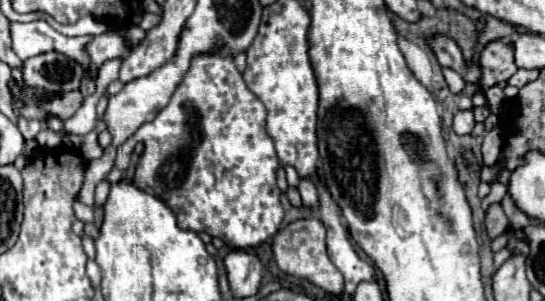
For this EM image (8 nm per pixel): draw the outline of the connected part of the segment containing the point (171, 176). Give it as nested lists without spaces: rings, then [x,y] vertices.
[[[211,53],[211,55],[197,55],[191,63],[191,69],[187,71],[187,75],[183,77],[181,85],[177,87],[177,91],[173,93],[169,105],[151,121],[151,123],[145,123],[137,133],[135,133],[135,139],[137,141],[143,141],[145,143],[145,153],[141,155],[141,161],[137,165],[137,171],[135,171],[135,185],[153,193],[155,197],[163,199],[175,213],[177,213],[177,219],[179,219],[179,227],[181,229],[191,229],[191,231],[205,231],[209,233],[211,237],[219,237],[223,239],[223,243],[231,249],[247,249],[247,247],[257,247],[261,243],[265,243],[267,239],[271,239],[279,227],[281,227],[281,221],[283,221],[283,205],[279,201],[279,187],[275,183],[275,171],[279,167],[279,161],[277,161],[277,153],[275,153],[275,147],[273,147],[273,141],[271,137],[265,133],[265,105],[261,105],[261,101],[257,97],[253,97],[253,93],[249,93],[241,73],[235,69],[235,63],[233,63],[233,57],[221,57],[217,53]]]

